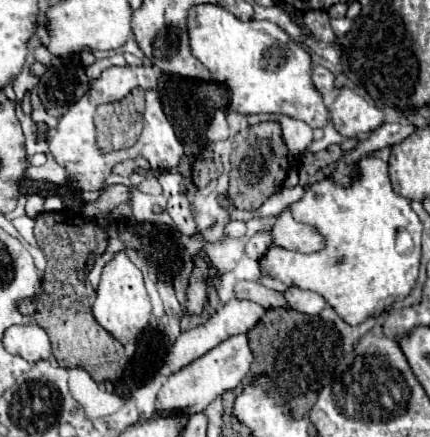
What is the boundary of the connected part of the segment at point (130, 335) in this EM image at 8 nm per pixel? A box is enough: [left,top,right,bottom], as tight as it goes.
[93,251,151,343]

